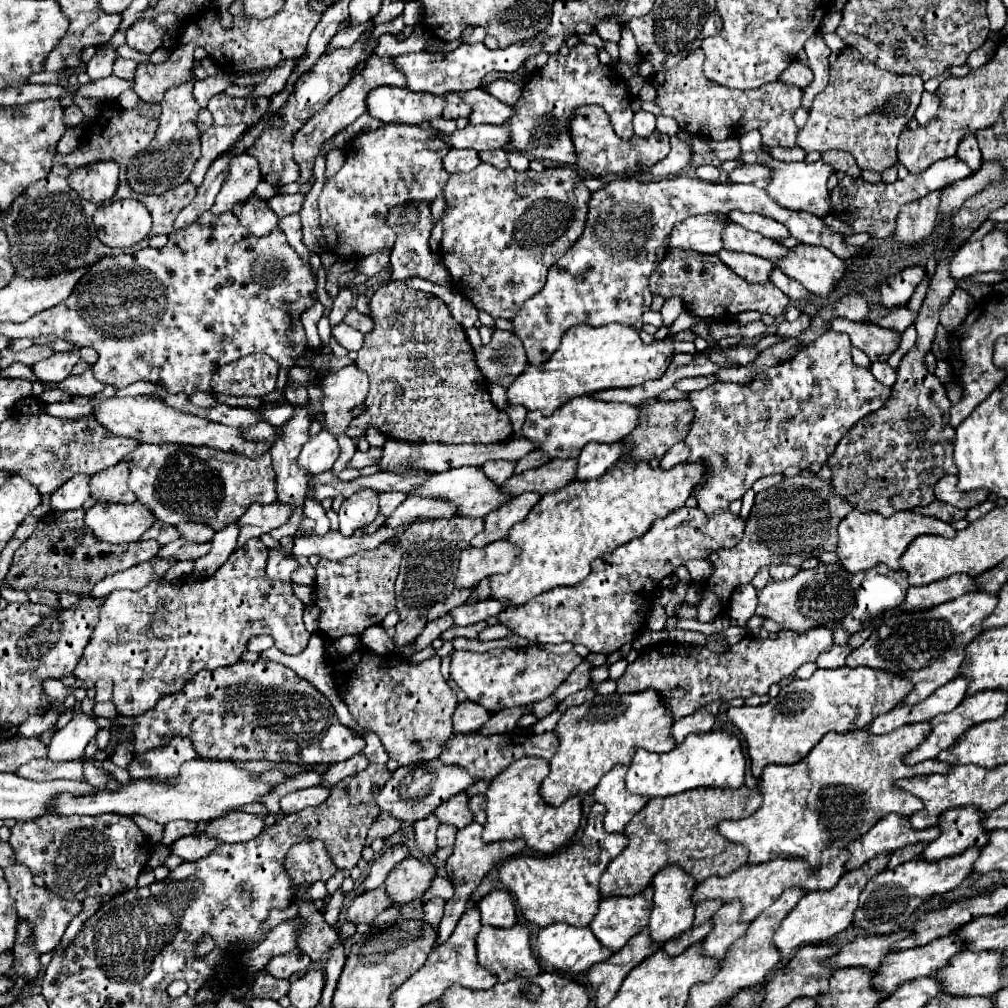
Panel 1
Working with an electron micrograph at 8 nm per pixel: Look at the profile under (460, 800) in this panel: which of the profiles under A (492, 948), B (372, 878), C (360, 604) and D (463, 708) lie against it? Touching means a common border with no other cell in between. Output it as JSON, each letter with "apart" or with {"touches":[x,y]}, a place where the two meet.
{"A":"apart","B":"apart","C":"apart","D":"apart"}

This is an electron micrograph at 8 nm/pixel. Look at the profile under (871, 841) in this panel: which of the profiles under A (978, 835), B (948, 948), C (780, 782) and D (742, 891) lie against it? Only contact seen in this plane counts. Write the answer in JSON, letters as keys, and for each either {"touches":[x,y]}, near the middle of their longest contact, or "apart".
{"A":{"touches":[934,838]},"B":"apart","C":{"touches":[877,821]},"D":{"touches":[846,860]}}

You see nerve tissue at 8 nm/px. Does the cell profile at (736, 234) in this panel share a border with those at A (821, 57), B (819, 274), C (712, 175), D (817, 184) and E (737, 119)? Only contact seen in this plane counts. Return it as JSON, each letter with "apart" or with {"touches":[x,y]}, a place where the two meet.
{"A":"apart","B":{"touches":[782,256]},"C":"apart","D":"apart","E":"apart"}

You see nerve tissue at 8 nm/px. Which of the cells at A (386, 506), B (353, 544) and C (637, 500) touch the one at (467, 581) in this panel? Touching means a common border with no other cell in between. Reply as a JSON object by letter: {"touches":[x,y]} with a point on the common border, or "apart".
{"A":"apart","B":"apart","C":{"touches":[513,559]}}

